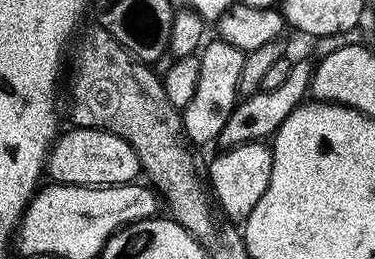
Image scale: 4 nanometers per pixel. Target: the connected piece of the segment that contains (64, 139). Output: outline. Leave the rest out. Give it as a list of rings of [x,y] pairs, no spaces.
[[[71,126],[69,130],[63,130],[50,148],[48,175],[53,182],[71,183],[77,187],[113,187],[139,178],[137,153],[128,141],[100,128]]]

